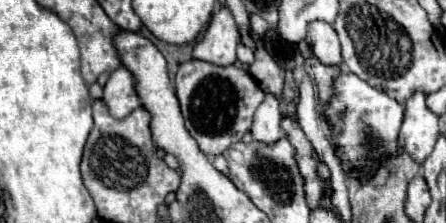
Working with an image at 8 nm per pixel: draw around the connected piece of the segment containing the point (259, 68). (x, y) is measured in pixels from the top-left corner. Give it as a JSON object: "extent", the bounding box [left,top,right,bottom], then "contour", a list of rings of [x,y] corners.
{"extent":[249,36,285,98],"contour":[[[253,36],[253,38],[257,40],[257,52],[255,52],[255,62],[251,64],[249,72],[265,92],[271,90],[271,94],[279,94],[279,98],[281,98],[285,70],[267,54],[261,38],[259,36]]]}

